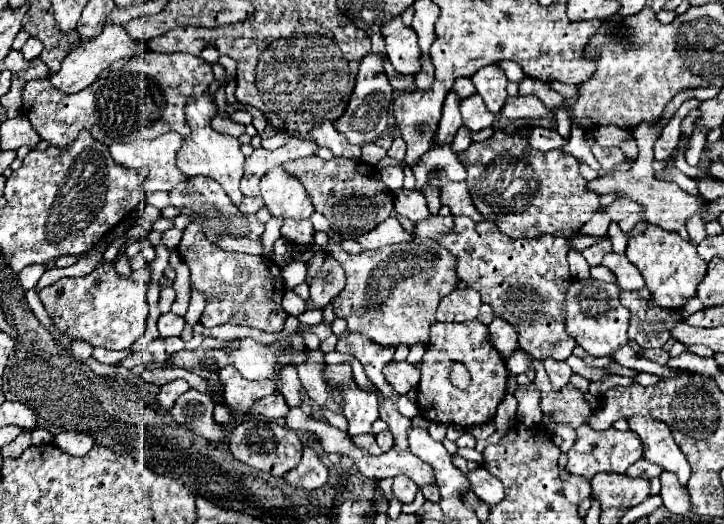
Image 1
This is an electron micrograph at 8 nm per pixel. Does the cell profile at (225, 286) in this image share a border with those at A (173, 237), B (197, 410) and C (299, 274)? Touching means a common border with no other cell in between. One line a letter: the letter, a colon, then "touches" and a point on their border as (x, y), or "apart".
A: touches (179, 240)
B: apart
C: touches (283, 278)

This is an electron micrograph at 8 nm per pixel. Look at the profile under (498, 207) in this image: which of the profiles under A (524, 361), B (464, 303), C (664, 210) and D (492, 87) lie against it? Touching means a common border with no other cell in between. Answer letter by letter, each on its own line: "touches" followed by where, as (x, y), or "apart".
A: apart
B: apart
C: touches (590, 190)
D: apart

